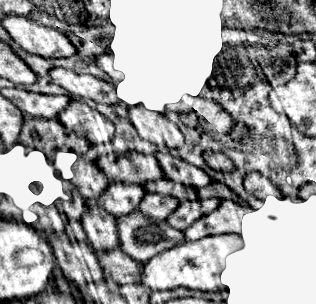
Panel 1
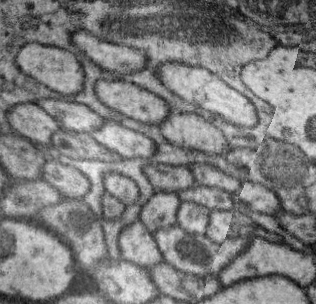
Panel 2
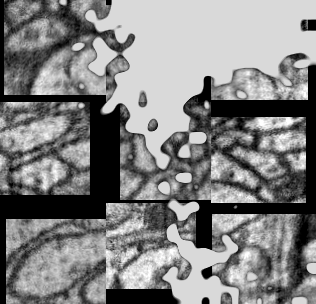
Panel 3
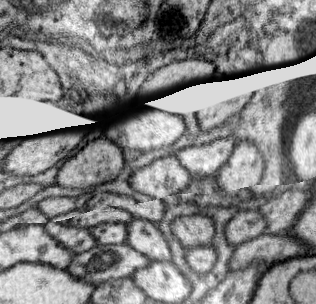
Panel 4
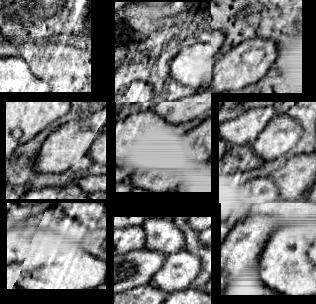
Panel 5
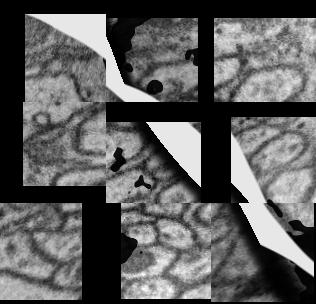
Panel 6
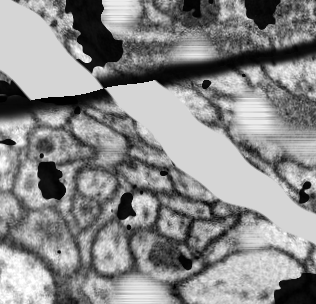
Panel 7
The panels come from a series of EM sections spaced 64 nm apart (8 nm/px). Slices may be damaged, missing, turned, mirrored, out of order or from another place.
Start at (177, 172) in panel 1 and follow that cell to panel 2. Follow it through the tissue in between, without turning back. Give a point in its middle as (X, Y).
(206, 175)

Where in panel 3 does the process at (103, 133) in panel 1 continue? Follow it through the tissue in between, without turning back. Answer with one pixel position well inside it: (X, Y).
(38, 176)

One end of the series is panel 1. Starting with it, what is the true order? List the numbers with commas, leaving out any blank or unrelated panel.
1, 7, 2, 6, 5, 4, 3

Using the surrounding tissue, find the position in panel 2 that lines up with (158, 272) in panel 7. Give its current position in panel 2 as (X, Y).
(177, 259)

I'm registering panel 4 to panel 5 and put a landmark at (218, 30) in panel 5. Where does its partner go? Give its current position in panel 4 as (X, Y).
(217, 57)

